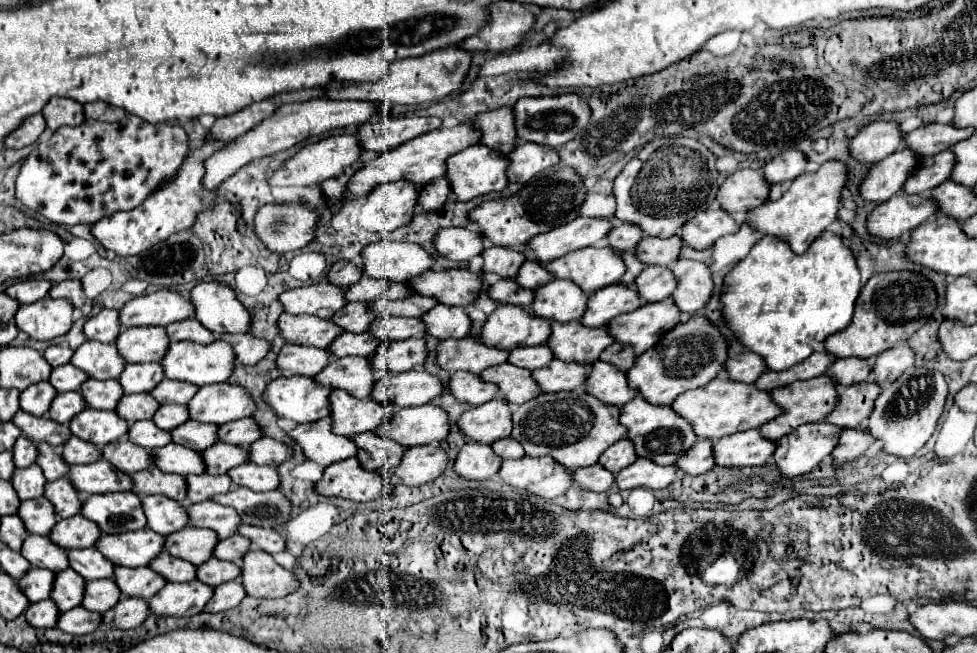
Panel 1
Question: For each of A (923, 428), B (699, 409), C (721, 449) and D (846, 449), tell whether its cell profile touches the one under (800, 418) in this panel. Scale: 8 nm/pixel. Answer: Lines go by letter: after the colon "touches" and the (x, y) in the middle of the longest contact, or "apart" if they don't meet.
A: apart
B: touches (778, 405)
C: touches (765, 437)
D: apart

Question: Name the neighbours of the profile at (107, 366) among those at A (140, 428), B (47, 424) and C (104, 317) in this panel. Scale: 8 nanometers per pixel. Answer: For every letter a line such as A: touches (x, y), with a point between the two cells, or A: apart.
A: apart
B: apart
C: touches (100, 342)

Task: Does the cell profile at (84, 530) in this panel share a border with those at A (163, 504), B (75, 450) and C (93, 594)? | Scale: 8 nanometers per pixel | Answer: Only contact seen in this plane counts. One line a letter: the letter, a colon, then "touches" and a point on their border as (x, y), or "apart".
A: apart
B: apart
C: apart

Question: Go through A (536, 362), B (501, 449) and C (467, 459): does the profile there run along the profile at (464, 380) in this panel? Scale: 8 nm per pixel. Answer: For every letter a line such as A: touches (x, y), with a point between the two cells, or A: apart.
A: apart
B: apart
C: apart

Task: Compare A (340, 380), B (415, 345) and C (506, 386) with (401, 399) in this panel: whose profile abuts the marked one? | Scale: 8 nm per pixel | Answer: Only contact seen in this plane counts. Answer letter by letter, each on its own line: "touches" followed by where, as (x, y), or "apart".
A: touches (375, 385)
B: touches (400, 372)
C: apart

